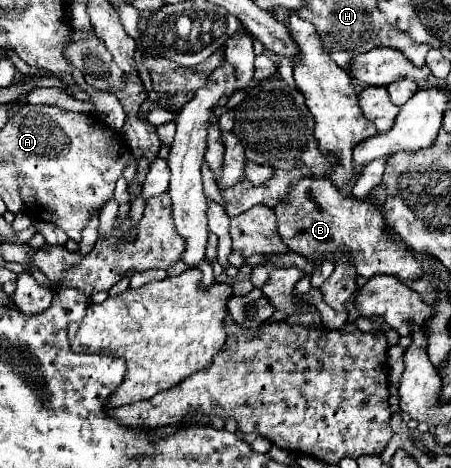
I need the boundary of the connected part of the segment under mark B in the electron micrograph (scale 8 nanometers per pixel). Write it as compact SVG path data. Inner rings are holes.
M303 178L303 182L295 182L291 194L287 194L287 202L275 206L275 214L281 242L309 260L329 260L337 264L337 250L345 248L345 256L359 276L393 274L397 278L417 278L423 274L411 250L387 234L389 230L379 210L369 202L353 202L341 196L329 178Z

